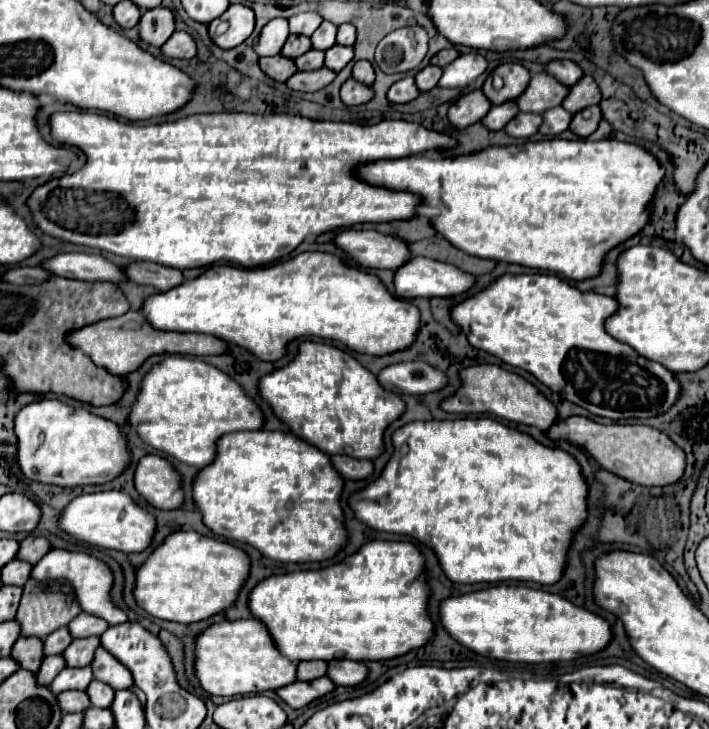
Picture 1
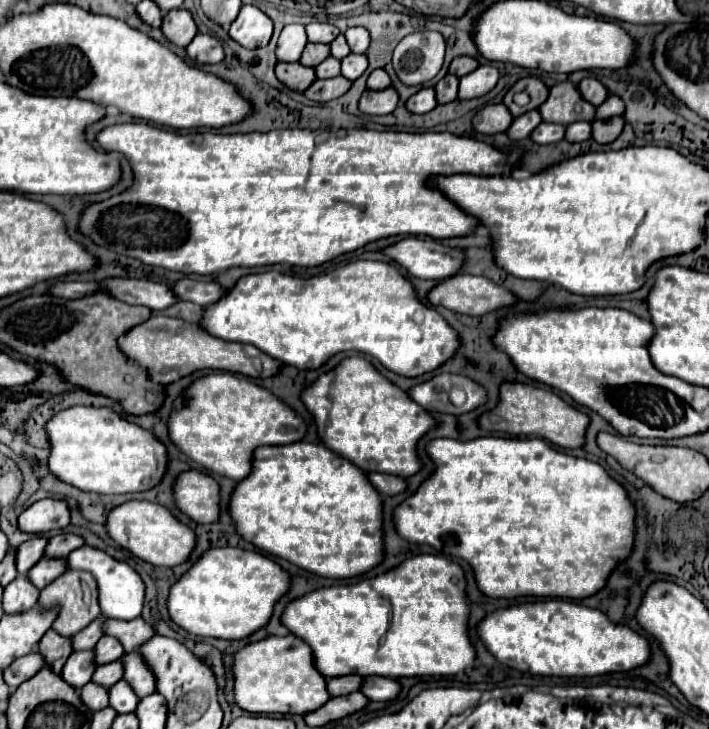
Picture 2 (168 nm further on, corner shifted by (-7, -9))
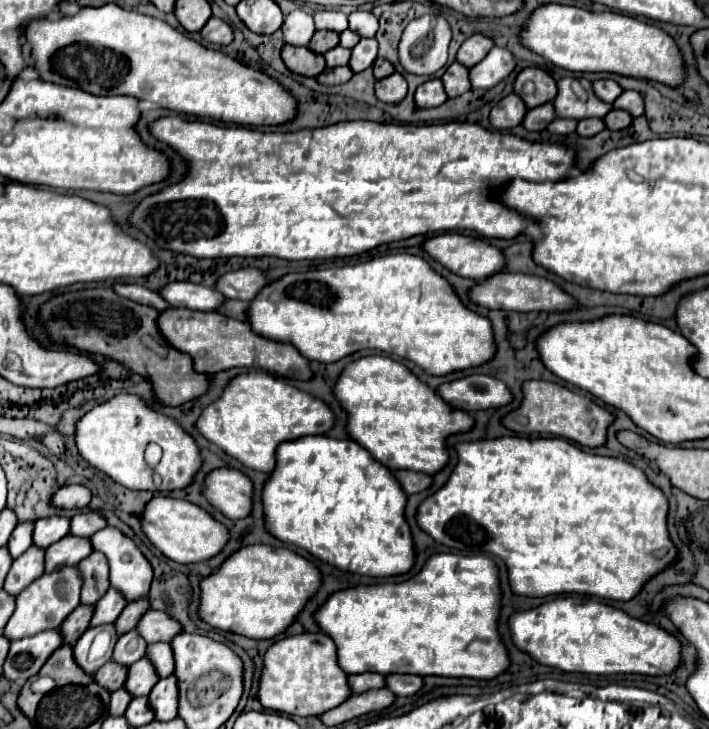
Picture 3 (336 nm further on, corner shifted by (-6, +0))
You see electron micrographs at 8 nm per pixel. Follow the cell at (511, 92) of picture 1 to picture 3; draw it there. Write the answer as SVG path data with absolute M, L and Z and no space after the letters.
M524 68L518 78L516 78L516 84L514 84L514 90L520 92L520 86L526 82L526 80L532 80L536 84L536 92L532 96L526 96L526 94L520 94L522 100L526 102L528 108L534 108L534 106L540 106L544 102L550 102L558 88L556 88L556 82L552 80L552 76L548 76L544 70L540 68Z

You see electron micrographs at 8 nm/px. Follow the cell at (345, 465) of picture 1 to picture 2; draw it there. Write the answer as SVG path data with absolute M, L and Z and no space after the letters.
M369 473L369 481L381 495L399 495L407 489L407 481L397 475L385 475L385 473Z

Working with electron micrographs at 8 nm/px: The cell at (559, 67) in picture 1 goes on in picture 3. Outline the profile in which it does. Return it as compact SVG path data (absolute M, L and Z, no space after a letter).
M596 80L592 84L592 88L594 88L596 96L604 102L614 102L622 94L622 88L614 80Z

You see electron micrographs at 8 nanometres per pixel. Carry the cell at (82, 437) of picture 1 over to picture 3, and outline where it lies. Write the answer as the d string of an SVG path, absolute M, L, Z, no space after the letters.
M116 394L114 398L94 406L76 422L76 448L78 454L96 470L110 476L116 484L130 490L154 490L152 472L144 462L144 450L148 442L158 442L164 456L156 468L162 476L160 490L186 488L200 468L200 452L190 434L186 434L172 418L154 412L140 398L132 394Z

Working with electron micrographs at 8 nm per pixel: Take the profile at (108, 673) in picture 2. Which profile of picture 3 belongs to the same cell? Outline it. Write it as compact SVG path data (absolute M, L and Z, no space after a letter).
M132 630L132 632L118 638L110 660L128 668L144 656L144 648L146 648L146 642L138 636L136 630Z

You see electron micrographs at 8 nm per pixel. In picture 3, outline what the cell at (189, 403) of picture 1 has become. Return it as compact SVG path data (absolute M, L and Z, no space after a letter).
M250 370L228 380L220 398L202 410L196 428L206 440L242 462L246 468L270 472L276 444L308 434L324 434L332 424L334 416L322 400L272 378L266 372Z

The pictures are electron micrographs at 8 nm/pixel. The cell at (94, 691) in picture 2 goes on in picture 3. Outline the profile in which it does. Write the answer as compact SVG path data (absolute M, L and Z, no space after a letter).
M108 662L104 664L96 674L94 674L94 682L102 688L106 688L108 692L114 692L118 688L124 686L124 680L126 680L126 674L128 674L128 668L126 666L120 666L116 662Z

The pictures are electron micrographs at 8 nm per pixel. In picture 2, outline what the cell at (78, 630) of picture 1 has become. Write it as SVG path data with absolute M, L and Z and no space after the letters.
M137 617L133 621L119 621L119 619L107 621L105 635L117 637L125 653L133 653L143 645L143 641L149 641L149 637L155 637L157 633L147 621L143 621L143 617Z

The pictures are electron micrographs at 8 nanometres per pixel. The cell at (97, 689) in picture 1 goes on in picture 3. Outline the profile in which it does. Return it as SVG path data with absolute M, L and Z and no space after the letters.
M148 658L138 660L136 664L132 664L128 668L128 678L124 682L124 688L128 690L128 694L132 698L138 696L148 696L148 692L152 690L152 686L158 682L160 678L156 676L152 664L148 664Z

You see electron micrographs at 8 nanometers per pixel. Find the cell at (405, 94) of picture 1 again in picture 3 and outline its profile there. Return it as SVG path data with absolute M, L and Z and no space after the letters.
M432 78L432 80L424 82L422 86L418 86L414 100L416 100L418 108L434 108L434 106L444 104L448 100L448 96L444 92L442 82L438 78Z

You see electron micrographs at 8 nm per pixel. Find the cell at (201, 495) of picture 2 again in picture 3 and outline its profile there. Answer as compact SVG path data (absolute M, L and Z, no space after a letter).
M216 468L202 484L204 498L226 518L244 518L252 508L252 482L238 470Z

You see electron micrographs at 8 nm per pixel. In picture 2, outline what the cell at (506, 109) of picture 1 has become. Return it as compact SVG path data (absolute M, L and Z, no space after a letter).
M529 111L529 113L525 113L525 115L521 115L521 117L517 117L517 119L513 121L513 125L509 127L507 135L509 135L511 139L527 139L529 133L531 133L541 121L543 121L543 119L541 119L541 113L539 113L539 111Z

